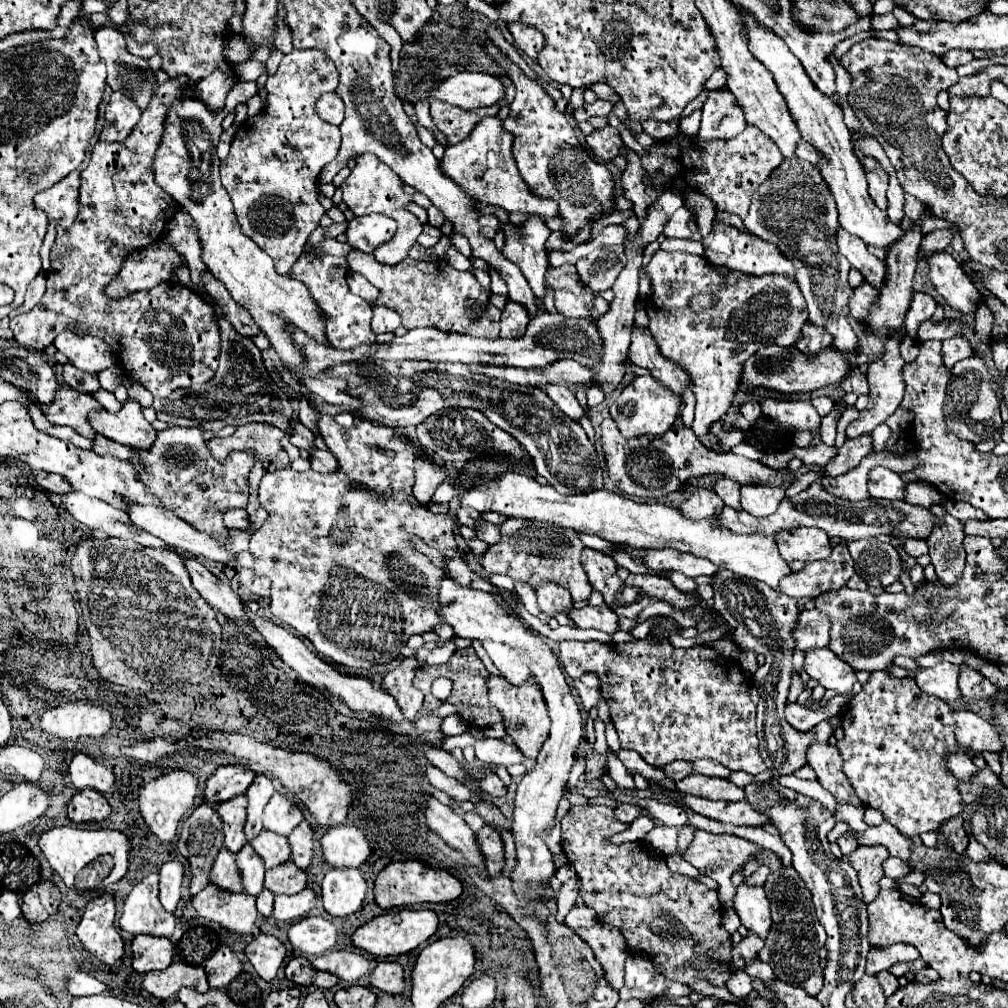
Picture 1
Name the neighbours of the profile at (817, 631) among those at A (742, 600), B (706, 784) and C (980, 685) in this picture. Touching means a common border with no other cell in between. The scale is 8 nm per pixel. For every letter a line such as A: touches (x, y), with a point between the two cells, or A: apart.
A: touches (793, 628)
B: apart
C: apart

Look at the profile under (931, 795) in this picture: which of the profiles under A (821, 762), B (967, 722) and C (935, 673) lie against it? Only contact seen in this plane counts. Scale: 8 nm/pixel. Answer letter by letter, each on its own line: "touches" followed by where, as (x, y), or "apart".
A: touches (848, 778)
B: touches (953, 731)
C: touches (928, 692)

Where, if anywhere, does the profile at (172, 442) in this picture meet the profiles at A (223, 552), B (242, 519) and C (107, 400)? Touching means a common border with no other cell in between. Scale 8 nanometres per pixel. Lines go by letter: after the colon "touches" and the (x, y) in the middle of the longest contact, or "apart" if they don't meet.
A: touches (193, 525)
B: touches (225, 512)
C: apart

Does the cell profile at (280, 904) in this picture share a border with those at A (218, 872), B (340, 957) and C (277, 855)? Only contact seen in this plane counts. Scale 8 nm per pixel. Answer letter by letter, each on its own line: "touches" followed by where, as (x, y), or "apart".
A: apart
B: apart
C: apart

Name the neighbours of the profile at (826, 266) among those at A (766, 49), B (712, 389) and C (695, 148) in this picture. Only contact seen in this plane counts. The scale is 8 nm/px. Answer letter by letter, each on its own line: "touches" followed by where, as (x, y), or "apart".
A: touches (831, 194)
B: touches (804, 299)
C: touches (759, 187)

